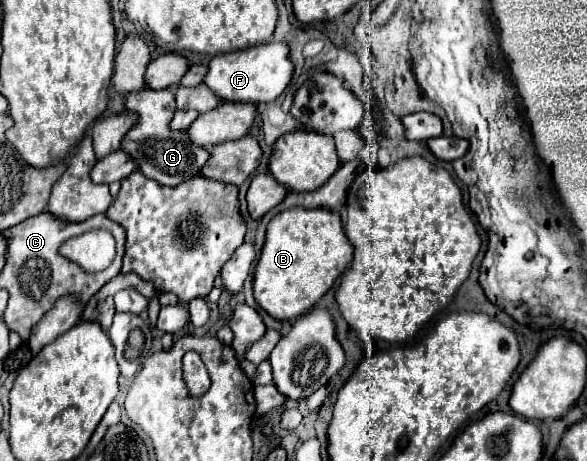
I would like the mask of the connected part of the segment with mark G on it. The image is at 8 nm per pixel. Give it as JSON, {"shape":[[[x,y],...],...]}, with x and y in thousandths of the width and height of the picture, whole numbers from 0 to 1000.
{"shape":[[[245,193],[239,202],[221,202],[215,210],[215,236],[232,236],[232,245],[239,249],[239,267],[218,284],[208,306],[208,323],[221,332],[221,341],[232,349],[249,384],[269,393],[273,401],[300,406],[327,380],[341,380],[341,367],[358,345],[358,332],[348,319],[330,315],[317,284],[290,280],[290,254],[296,254],[300,245],[293,193]]]}

